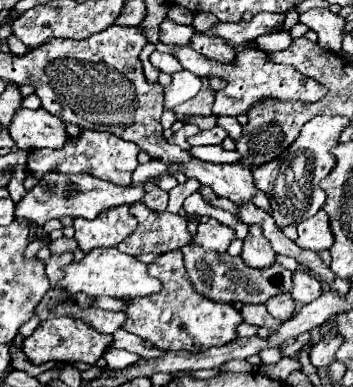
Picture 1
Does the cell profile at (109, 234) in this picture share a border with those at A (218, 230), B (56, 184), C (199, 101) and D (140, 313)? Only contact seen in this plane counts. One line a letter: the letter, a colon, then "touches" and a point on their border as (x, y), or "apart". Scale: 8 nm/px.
A: apart
B: touches (100, 213)
C: apart
D: apart

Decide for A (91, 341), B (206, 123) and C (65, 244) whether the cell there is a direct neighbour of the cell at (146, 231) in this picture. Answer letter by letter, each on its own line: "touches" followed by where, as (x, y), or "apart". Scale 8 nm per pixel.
A: apart
B: apart
C: apart

